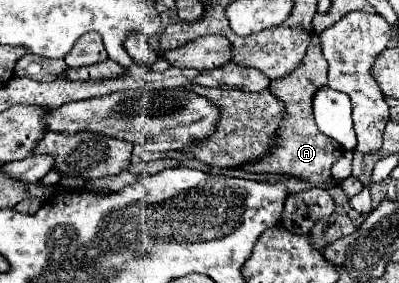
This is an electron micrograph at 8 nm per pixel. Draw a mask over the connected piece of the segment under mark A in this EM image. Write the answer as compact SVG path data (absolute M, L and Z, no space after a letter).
M313 35L311 49L307 49L307 57L305 57L303 65L297 69L297 73L291 73L291 77L283 77L279 81L271 81L271 85L269 85L271 95L275 95L285 105L283 121L275 131L271 151L255 161L247 161L247 163L239 165L239 169L245 169L249 173L261 173L261 175L297 177L297 179L309 181L309 183L331 181L329 169L339 159L339 153L343 151L343 147L339 143L331 141L329 137L325 137L323 133L319 133L319 129L315 129L315 121L313 121L313 113L311 113L311 97L313 97L315 89L319 89L319 85L325 85L325 83L327 83L327 61L319 49L319 37Z

